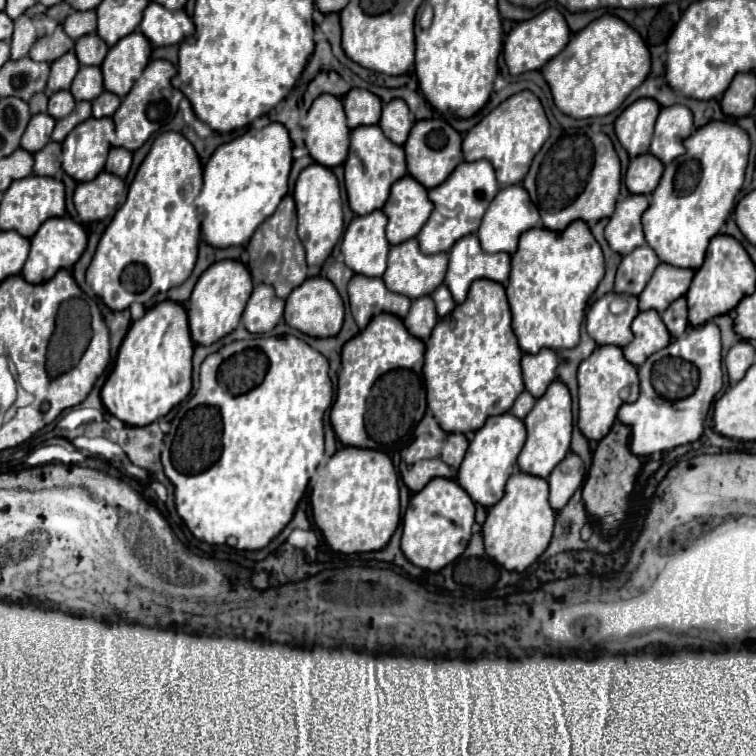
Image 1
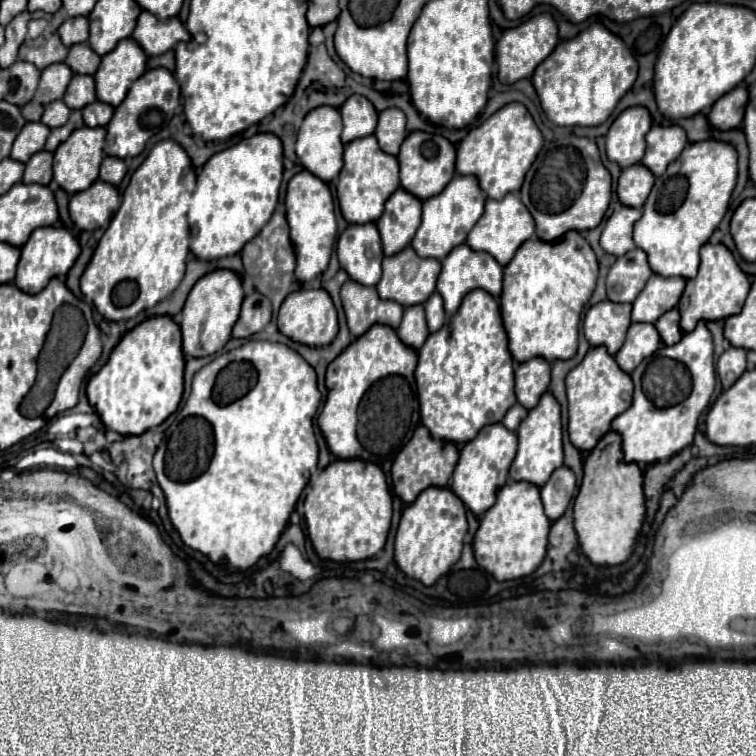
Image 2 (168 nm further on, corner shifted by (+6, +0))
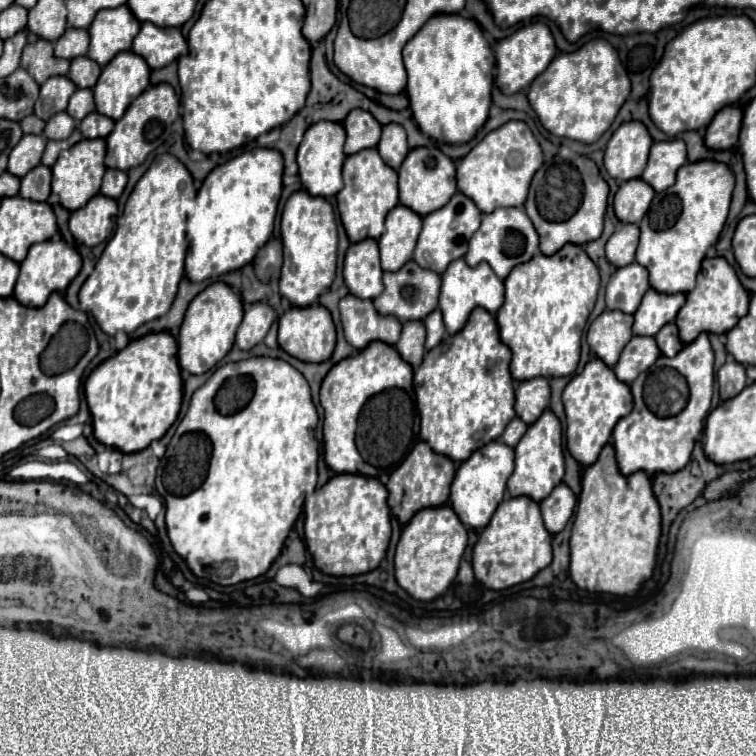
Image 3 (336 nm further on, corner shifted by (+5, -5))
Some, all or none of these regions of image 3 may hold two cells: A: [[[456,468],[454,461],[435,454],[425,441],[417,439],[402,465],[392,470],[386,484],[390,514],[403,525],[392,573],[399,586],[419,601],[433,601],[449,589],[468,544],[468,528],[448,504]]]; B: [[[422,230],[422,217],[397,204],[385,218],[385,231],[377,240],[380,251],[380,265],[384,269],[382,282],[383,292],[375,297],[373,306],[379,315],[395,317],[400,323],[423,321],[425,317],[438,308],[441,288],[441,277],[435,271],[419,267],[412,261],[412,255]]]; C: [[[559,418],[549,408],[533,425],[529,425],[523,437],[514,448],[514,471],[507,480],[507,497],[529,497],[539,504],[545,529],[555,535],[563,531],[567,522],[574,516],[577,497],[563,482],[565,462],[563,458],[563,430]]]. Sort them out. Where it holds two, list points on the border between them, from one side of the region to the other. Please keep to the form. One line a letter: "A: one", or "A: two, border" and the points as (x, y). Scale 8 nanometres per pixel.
A: two, border (447, 504), (421, 508), (404, 526)
B: two, border (411, 260), (409, 259), (397, 269), (384, 272)
C: two, border (562, 483), (550, 493), (538, 503)

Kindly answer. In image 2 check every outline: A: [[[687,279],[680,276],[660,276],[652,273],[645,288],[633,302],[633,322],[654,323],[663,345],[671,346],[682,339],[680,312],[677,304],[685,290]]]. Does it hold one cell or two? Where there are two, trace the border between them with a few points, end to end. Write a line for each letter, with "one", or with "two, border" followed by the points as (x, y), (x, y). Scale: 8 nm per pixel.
A: two, border (676, 307), (668, 309), (654, 323)

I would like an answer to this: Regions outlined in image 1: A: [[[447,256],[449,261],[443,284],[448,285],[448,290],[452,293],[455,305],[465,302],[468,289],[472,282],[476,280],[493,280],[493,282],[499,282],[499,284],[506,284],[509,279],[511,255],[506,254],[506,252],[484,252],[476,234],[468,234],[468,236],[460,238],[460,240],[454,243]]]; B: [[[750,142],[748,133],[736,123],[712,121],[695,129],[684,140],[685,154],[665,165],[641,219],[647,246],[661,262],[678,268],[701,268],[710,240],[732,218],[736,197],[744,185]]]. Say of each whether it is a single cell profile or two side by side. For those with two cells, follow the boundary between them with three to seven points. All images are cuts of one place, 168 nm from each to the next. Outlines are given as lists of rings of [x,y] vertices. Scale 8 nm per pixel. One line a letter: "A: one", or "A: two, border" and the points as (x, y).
A: one
B: one

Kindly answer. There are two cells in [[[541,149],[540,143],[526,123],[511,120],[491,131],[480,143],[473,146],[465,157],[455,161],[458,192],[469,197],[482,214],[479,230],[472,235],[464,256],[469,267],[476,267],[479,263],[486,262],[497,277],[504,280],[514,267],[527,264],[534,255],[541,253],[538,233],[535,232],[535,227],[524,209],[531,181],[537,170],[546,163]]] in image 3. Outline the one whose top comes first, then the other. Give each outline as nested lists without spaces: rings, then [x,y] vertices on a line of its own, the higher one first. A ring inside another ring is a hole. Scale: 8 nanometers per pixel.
[[[511,120],[491,131],[460,160],[456,160],[458,192],[469,197],[481,214],[507,207],[524,208],[531,181],[546,163],[540,143],[523,121]]]
[[[501,207],[492,213],[482,214],[479,230],[469,241],[468,251],[464,256],[469,267],[476,267],[486,262],[493,272],[504,280],[517,265],[527,264],[534,255],[540,254],[540,240],[531,219],[520,207]]]

